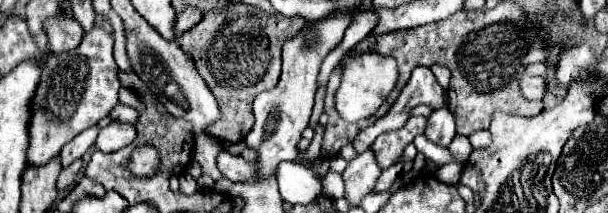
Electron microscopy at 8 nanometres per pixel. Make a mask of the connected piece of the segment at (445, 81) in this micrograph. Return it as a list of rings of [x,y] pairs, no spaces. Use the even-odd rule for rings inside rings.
[[[438,64],[431,66],[431,70],[438,81],[438,83],[446,90],[449,87],[450,79],[451,79],[451,72],[450,70]]]

